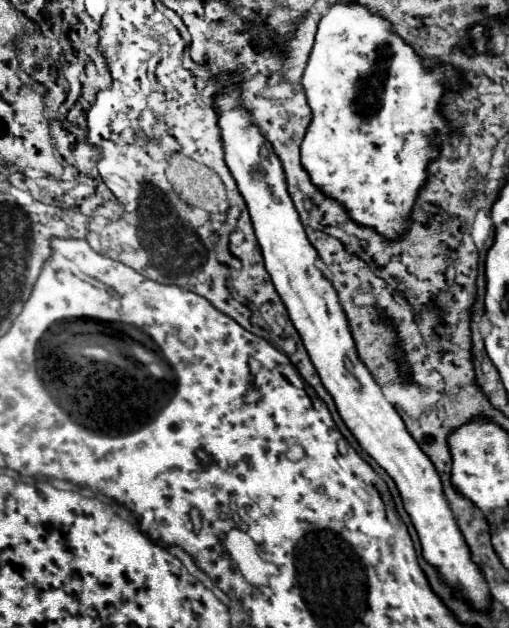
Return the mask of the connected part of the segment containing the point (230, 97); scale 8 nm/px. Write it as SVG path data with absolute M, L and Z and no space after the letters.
M226 87L216 97L216 109L220 111L218 123L226 149L226 165L230 167L230 173L234 175L238 189L248 205L250 219L262 247L266 271L270 273L274 287L282 297L324 387L334 397L340 417L356 437L358 445L394 479L404 509L408 511L414 529L418 531L424 559L440 569L442 579L454 589L460 599L470 603L474 609L488 609L492 601L488 583L480 567L472 561L470 549L464 543L464 537L454 521L440 475L432 467L432 461L420 451L412 435L408 435L396 407L384 397L382 389L376 385L370 371L360 361L338 295L334 287L324 279L322 271L314 265L318 253L306 239L298 211L294 209L292 199L286 191L280 159L274 155L270 143L252 123L250 113L242 109L238 87Z

